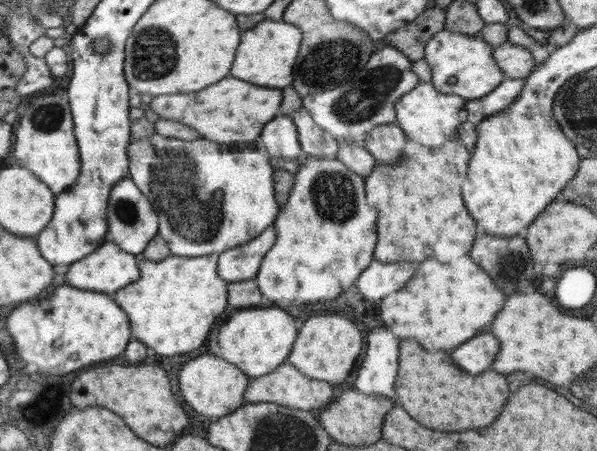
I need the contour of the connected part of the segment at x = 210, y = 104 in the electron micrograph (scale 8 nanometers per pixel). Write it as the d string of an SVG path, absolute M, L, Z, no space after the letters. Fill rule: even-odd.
M229 76L211 88L203 88L201 92L152 96L149 106L160 118L179 121L194 128L203 139L216 143L253 143L265 124L279 116L282 98L282 89L259 88Z

